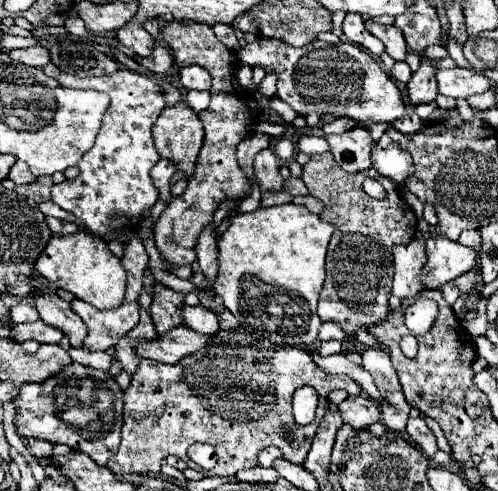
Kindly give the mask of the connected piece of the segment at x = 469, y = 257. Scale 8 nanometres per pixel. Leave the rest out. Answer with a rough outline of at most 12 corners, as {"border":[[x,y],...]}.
{"border":[[441,235],[427,239],[419,281],[439,289],[477,265],[477,253]]}

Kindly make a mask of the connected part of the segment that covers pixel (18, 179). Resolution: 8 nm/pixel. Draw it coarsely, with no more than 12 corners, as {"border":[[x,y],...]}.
{"border":[[23,161],[11,167],[9,179],[15,185],[31,183],[31,175],[27,163]]}

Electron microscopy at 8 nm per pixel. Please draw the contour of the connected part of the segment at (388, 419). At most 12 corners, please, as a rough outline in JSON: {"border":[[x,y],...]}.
{"border":[[383,347],[363,351],[383,423],[405,431],[411,405]]}

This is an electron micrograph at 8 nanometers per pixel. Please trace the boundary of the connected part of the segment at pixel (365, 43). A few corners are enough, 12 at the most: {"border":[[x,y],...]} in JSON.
{"border":[[357,13],[343,19],[343,35],[375,57],[383,43],[365,29]]}

